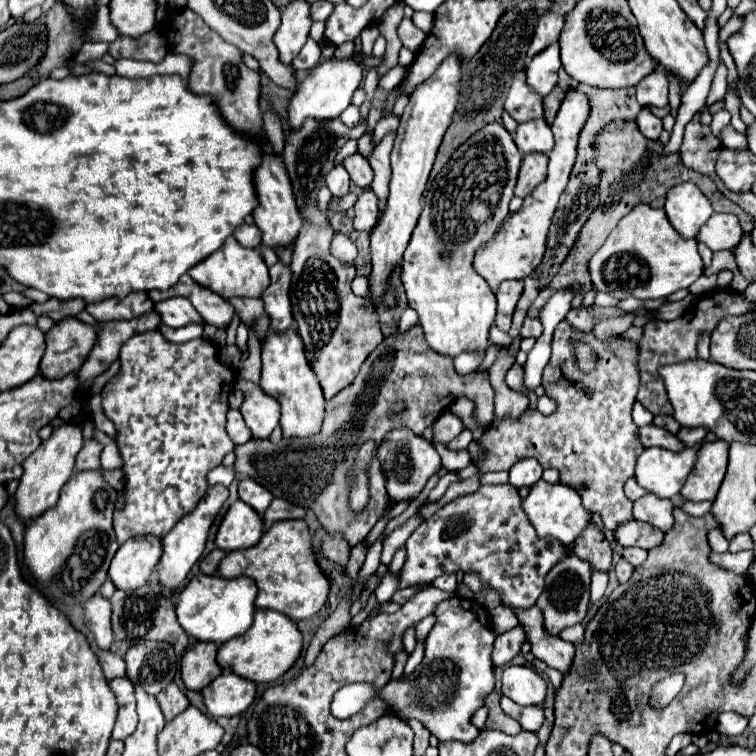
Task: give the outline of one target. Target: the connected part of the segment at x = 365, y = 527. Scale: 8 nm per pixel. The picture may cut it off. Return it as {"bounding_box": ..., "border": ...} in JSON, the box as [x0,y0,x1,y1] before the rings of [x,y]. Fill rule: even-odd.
{"bounding_box":[233,324,495,546],"border":[[[415,324],[407,332],[397,330],[385,336],[383,342],[367,356],[357,378],[347,388],[337,392],[331,400],[327,400],[323,426],[315,436],[289,440],[281,438],[279,444],[273,444],[267,438],[251,438],[245,444],[235,446],[233,470],[241,476],[257,480],[277,498],[301,504],[303,508],[309,506],[327,532],[341,534],[347,544],[355,546],[369,534],[369,530],[373,528],[373,514],[381,514],[389,498],[385,490],[385,478],[381,474],[381,464],[377,460],[377,454],[373,454],[371,466],[367,470],[369,502],[363,512],[353,512],[349,508],[349,480],[359,446],[367,440],[373,440],[377,450],[381,446],[381,440],[385,440],[385,436],[393,428],[401,426],[421,436],[423,430],[431,426],[439,418],[439,414],[449,410],[449,406],[461,396],[477,404],[477,422],[485,426],[493,422],[495,390],[489,382],[489,370],[475,370],[465,376],[457,374],[453,368],[453,360],[429,348],[423,328]],[[393,400],[407,402],[407,412],[397,420],[389,420],[387,416],[389,404],[393,404]]]}

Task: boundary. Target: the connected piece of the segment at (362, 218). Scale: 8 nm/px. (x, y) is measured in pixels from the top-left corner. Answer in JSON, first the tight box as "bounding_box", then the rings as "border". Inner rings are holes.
{"bounding_box":[355,188,379,230],"border":[[[365,188],[359,194],[359,200],[355,204],[355,228],[357,230],[371,230],[373,224],[377,222],[379,216],[379,208],[377,208],[377,196],[371,188]]]}

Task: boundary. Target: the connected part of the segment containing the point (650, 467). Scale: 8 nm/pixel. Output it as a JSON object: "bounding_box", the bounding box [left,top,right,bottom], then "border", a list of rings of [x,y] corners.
{"bounding_box":[635,432,717,498],"border":[[[709,432],[699,444],[687,446],[679,452],[671,452],[665,448],[645,448],[637,460],[637,470],[635,470],[637,482],[647,492],[659,498],[671,498],[679,494],[689,472],[697,462],[697,452],[701,444],[717,439],[715,434]]]}

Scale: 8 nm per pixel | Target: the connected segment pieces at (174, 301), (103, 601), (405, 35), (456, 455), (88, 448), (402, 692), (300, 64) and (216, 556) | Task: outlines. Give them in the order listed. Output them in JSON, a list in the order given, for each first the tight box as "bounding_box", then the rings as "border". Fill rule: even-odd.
[{"bounding_box":[155,296,201,328],"border":[[[173,296],[165,302],[157,302],[155,312],[171,328],[179,328],[187,322],[201,322],[201,316],[197,316],[193,304],[189,304],[189,300],[185,300],[183,296]]]},{"bounding_box":[85,592,113,650],"border":[[[97,592],[85,602],[85,622],[89,630],[95,634],[97,646],[107,650],[113,642],[113,632],[111,632],[111,602]]]},{"bounding_box":[397,18,425,52],"border":[[[403,18],[403,22],[397,28],[397,34],[399,34],[401,44],[405,48],[409,48],[411,52],[417,52],[417,48],[421,48],[421,44],[425,40],[425,32],[419,30],[409,18]]]},{"bounding_box":[434,444,471,470],"border":[[[437,444],[434,447],[437,448],[437,452],[439,452],[441,460],[443,460],[443,466],[447,470],[463,470],[465,466],[471,464],[471,458],[469,458],[467,450],[463,450],[463,452],[451,452],[451,450],[445,448],[445,444]]]},{"bounding_box":[75,438,103,470],"border":[[[95,438],[87,440],[85,446],[81,448],[79,456],[77,456],[75,468],[77,468],[77,470],[93,470],[93,468],[99,468],[101,450],[103,450],[103,444],[101,444],[99,440],[95,440]]]},{"bounding_box":[331,598,495,742],"border":[[[449,598],[439,604],[439,622],[431,628],[425,640],[425,658],[411,672],[399,680],[389,680],[387,686],[377,688],[373,684],[349,684],[335,692],[331,702],[331,714],[335,718],[351,718],[369,700],[379,696],[389,710],[401,720],[419,720],[439,742],[461,740],[469,742],[479,734],[479,728],[471,724],[471,716],[485,704],[485,698],[493,692],[493,650],[495,634],[489,626],[487,610],[469,598]]]},{"bounding_box":[293,40,321,70],"border":[[[307,40],[307,44],[303,46],[303,50],[299,52],[299,56],[293,60],[293,68],[295,70],[311,70],[313,66],[319,64],[321,58],[321,48],[315,40]]]},{"bounding_box":[199,548,227,574],"border":[[[215,548],[213,552],[209,552],[209,554],[201,560],[201,564],[199,564],[201,572],[203,572],[203,574],[215,574],[215,572],[217,572],[219,562],[221,562],[225,556],[227,556],[227,552],[225,552],[225,550]]]}]

